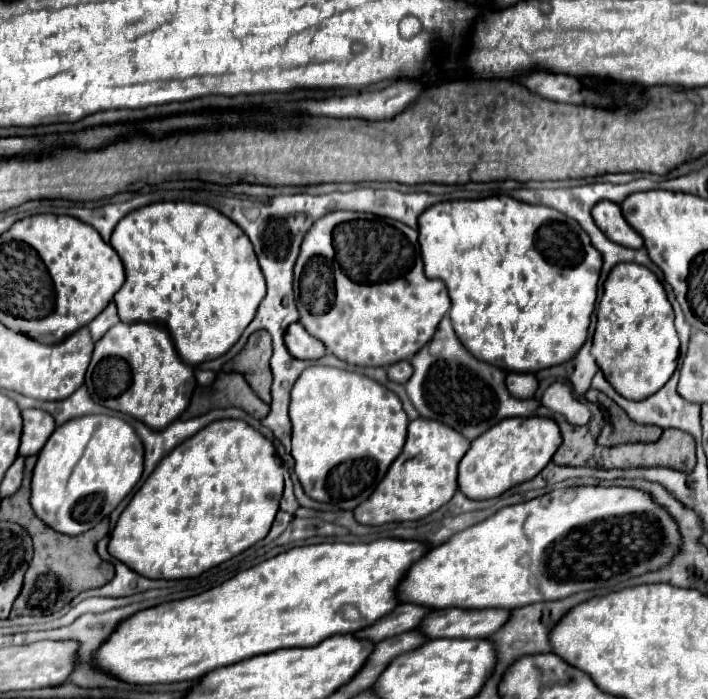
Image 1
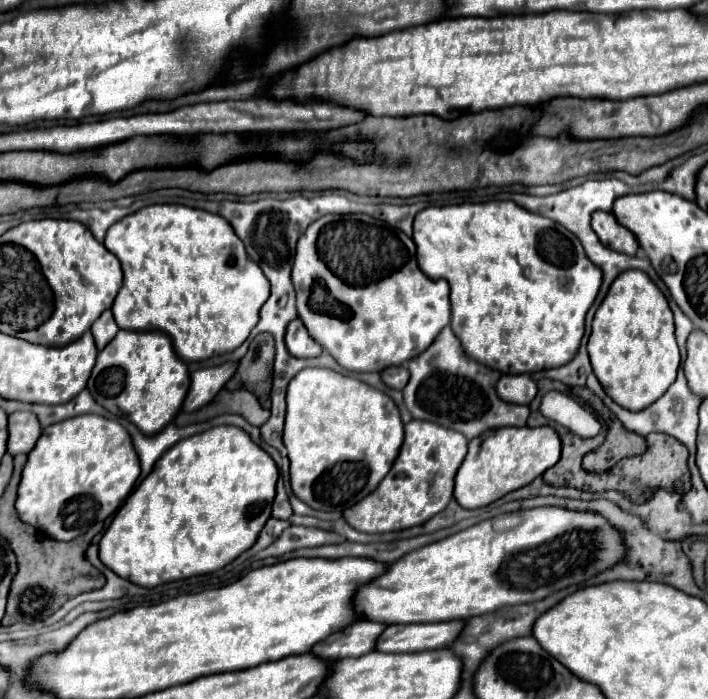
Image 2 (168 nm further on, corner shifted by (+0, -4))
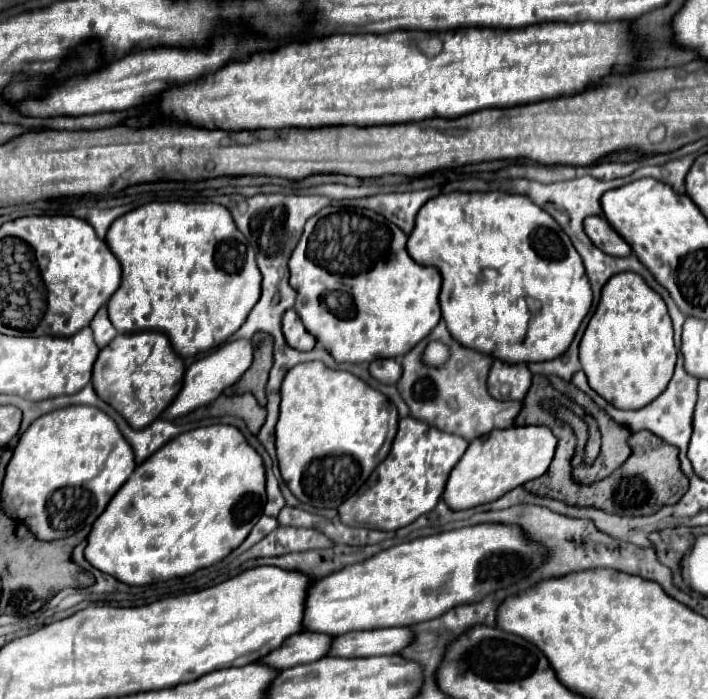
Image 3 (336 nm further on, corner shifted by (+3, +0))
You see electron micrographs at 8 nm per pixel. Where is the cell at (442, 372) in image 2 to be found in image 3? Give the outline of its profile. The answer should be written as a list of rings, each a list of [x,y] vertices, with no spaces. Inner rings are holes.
[[[440,320],[438,326],[402,358],[402,376],[396,384],[396,388],[398,388],[400,396],[404,398],[404,402],[408,404],[410,414],[414,418],[428,422],[434,428],[440,428],[442,432],[460,434],[468,442],[472,442],[474,438],[484,436],[484,434],[492,432],[494,428],[514,426],[514,420],[522,408],[520,402],[500,402],[488,394],[486,378],[488,378],[490,366],[492,366],[492,356],[474,352],[474,350],[458,344],[450,336],[446,322]],[[430,340],[440,340],[450,348],[450,358],[442,368],[424,366],[420,360],[422,352]]]

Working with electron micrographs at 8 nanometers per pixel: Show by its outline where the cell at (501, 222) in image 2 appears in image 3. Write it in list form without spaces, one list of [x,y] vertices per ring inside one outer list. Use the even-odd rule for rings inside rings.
[[[450,192],[450,194],[440,194],[424,204],[416,216],[416,226],[408,238],[408,254],[418,262],[418,264],[430,264],[442,272],[442,292],[440,292],[440,306],[442,306],[442,318],[448,324],[452,336],[464,344],[466,348],[472,348],[476,352],[490,354],[502,362],[508,364],[518,364],[518,362],[544,362],[544,360],[554,360],[562,356],[568,346],[574,340],[574,334],[578,332],[584,316],[590,310],[592,304],[592,290],[590,282],[584,272],[584,264],[572,246],[570,238],[566,232],[560,228],[560,238],[558,238],[558,224],[544,212],[540,206],[532,204],[528,196],[522,194],[508,194],[508,192]]]

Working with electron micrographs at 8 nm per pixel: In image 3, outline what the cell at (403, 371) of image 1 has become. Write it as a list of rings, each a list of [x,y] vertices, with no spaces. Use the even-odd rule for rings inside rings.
[[[376,360],[370,364],[370,374],[382,384],[396,384],[396,380],[402,374],[400,362],[398,360]]]

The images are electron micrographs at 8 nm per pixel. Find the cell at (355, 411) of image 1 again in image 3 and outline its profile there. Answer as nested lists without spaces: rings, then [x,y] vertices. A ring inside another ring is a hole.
[[[302,362],[294,366],[282,382],[280,420],[275,427],[276,454],[282,480],[304,504],[316,508],[338,508],[354,496],[370,472],[388,456],[398,428],[396,406],[378,390],[344,370],[330,370],[322,362]]]

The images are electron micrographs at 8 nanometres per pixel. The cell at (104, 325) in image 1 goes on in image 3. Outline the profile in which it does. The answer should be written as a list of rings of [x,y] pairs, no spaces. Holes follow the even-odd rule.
[[[102,306],[102,308],[96,312],[96,316],[94,316],[92,322],[90,322],[90,328],[92,328],[92,332],[94,332],[94,340],[96,340],[98,348],[104,348],[104,344],[108,344],[108,342],[118,334],[116,328],[112,326],[110,318],[108,318],[106,306]]]

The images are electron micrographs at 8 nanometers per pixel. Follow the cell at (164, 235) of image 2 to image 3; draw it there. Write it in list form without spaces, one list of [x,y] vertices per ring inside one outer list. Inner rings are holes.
[[[153,201],[150,204],[144,204],[144,206],[136,208],[136,210],[126,212],[124,216],[120,216],[118,220],[112,222],[112,228],[108,230],[108,236],[106,236],[106,244],[110,246],[110,250],[114,252],[114,256],[118,258],[118,262],[122,266],[122,284],[120,284],[120,288],[114,292],[114,296],[108,302],[108,316],[110,316],[112,324],[114,324],[114,328],[118,332],[142,332],[142,330],[164,332],[172,340],[172,346],[176,348],[176,354],[182,356],[182,358],[194,356],[198,352],[208,352],[208,350],[218,348],[220,344],[224,344],[244,324],[244,320],[248,318],[250,310],[260,300],[262,276],[260,276],[260,270],[256,266],[256,252],[248,244],[244,234],[236,228],[230,212],[222,204],[214,204],[214,202],[190,202],[190,204],[184,204],[181,201]]]

